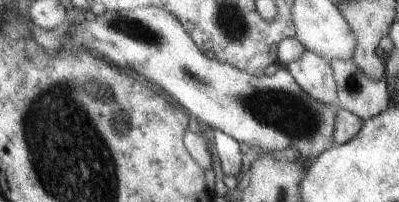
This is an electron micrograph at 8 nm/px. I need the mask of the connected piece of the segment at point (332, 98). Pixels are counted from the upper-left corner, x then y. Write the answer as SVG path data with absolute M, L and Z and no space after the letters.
M306 49L302 58L289 64L287 69L309 95L323 103L339 107L334 68L323 56Z

